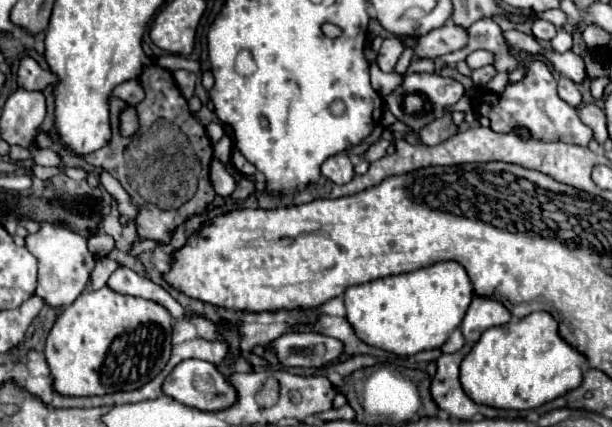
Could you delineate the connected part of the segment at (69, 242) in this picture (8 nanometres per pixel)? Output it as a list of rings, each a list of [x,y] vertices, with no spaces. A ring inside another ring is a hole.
[[[45,222],[35,234],[25,238],[27,250],[39,260],[39,282],[35,296],[51,308],[69,306],[89,288],[89,276],[95,268],[95,256],[87,248],[87,238],[71,232],[63,222]]]

